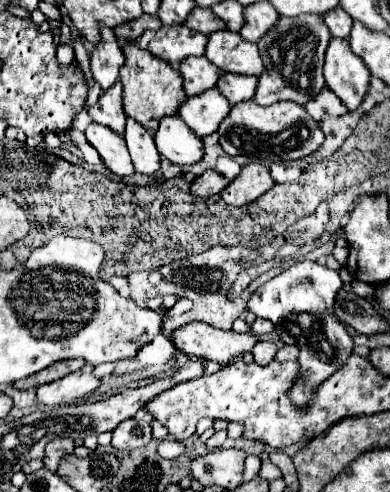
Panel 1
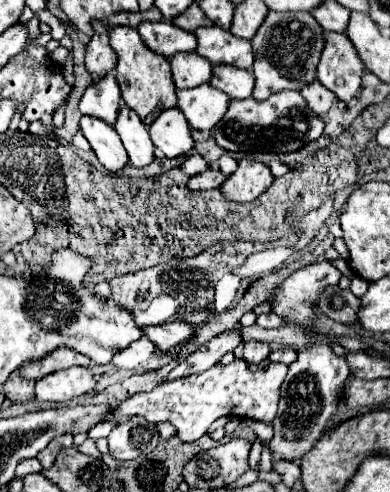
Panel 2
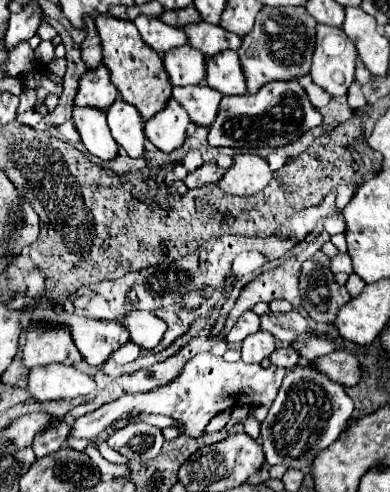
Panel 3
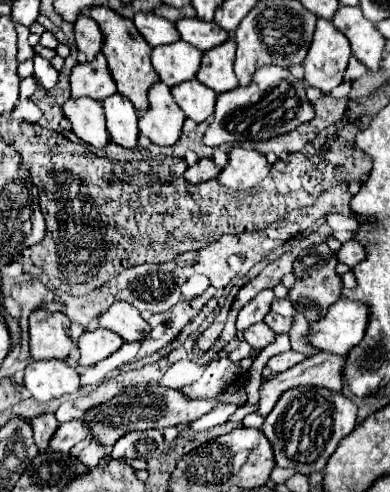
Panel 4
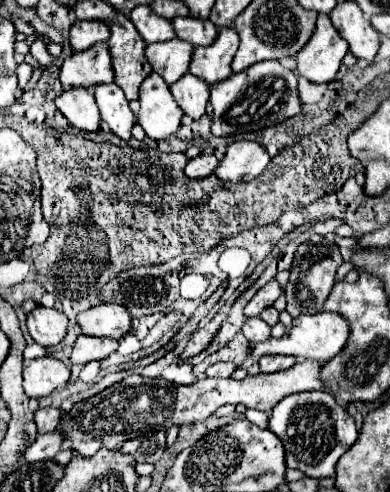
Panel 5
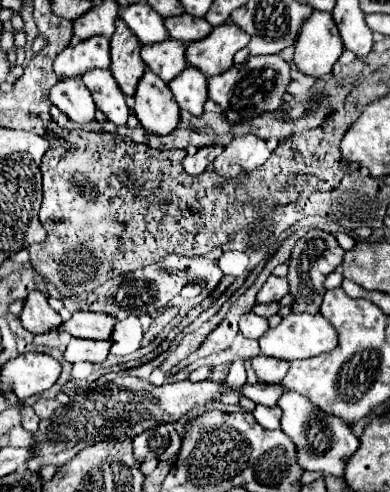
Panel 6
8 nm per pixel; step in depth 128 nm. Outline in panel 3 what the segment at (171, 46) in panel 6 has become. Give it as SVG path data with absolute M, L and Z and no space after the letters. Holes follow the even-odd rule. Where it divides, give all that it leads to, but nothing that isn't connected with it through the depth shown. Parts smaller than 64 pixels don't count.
M192 46L172 48L162 56L162 64L170 76L172 86L190 86L200 84L206 76L204 54L196 52Z

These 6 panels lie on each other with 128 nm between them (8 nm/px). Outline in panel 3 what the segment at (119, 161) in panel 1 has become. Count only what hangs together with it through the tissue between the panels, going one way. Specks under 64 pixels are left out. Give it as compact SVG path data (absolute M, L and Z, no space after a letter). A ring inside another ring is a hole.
M74 106L72 120L80 132L82 144L86 146L86 150L92 156L96 156L100 160L110 160L118 154L118 148L116 148L116 142L112 140L112 134L108 130L104 112L96 110L96 108Z

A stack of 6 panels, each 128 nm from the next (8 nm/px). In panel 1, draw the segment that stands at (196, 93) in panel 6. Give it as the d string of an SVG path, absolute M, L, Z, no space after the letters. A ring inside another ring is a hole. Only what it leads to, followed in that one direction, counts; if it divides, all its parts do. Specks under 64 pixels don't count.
M216 88L202 92L200 96L188 96L186 102L178 108L178 116L200 138L216 132L228 112L230 104L224 100L224 96L220 96Z

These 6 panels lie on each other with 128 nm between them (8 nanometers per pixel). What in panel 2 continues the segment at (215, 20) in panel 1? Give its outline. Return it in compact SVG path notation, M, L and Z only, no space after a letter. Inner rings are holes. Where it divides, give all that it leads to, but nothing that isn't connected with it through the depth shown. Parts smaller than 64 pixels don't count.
M194 2L186 12L182 12L180 16L176 16L174 20L172 20L172 24L176 24L178 28L182 28L182 30L188 30L188 32L194 32L196 28L200 28L200 26L210 26L212 22L206 18L206 14L198 8L198 4Z

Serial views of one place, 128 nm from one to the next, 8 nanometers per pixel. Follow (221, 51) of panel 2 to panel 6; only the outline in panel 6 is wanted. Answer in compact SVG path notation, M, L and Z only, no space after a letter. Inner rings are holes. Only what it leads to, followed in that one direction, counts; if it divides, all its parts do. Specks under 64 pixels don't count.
M190 14L170 16L170 18L164 20L164 26L166 26L170 38L180 40L184 44L202 40L212 32L212 26L204 18L196 18L196 16L190 16Z

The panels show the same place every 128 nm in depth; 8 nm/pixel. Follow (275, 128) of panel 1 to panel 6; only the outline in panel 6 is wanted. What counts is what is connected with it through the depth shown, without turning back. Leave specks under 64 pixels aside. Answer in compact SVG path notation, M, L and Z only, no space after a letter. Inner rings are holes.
M278 54L272 56L248 56L244 64L228 68L220 76L212 76L208 80L208 96L222 106L230 124L248 120L262 112L276 110L282 104L282 94L290 82L290 64L284 62Z

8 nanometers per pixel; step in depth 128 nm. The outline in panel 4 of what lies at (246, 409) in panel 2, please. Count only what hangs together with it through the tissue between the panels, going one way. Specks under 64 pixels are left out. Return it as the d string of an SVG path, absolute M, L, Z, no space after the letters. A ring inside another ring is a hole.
M220 358L220 360L212 360L206 366L202 378L182 388L182 392L188 394L190 398L210 398L216 396L222 388L238 382L240 382L240 372L236 372L236 366L228 358ZM70 420L66 424L60 424L52 440L48 442L48 452L70 452L74 444L84 440L88 436L88 428L82 420Z

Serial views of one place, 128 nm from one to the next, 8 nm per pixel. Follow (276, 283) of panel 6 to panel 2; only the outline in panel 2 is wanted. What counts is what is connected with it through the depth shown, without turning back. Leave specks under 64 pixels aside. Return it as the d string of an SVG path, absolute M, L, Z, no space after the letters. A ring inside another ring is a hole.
M238 324L236 328L228 330L228 332L222 332L220 336L212 338L210 342L206 342L204 346L200 346L196 352L192 352L188 358L184 358L170 374L166 380L174 380L174 378L182 378L182 376L190 376L190 374L196 374L196 372L204 372L208 370L212 364L216 364L226 352L234 350L238 344L242 344L240 340L240 330L242 326Z

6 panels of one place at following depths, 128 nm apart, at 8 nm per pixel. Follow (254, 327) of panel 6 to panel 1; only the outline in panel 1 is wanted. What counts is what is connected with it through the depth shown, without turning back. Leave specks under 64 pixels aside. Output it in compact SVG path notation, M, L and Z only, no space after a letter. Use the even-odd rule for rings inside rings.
M260 340L254 348L252 348L252 356L254 356L254 362L256 364L268 364L274 360L274 354L276 354L276 344L270 342L270 340Z

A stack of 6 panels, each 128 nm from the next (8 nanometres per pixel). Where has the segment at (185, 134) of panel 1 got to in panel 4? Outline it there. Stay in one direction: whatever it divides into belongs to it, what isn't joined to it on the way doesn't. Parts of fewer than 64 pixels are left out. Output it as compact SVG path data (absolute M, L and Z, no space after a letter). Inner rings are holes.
M158 80L148 90L148 102L148 110L144 110L138 120L140 132L158 146L174 144L180 138L186 116L174 102L170 88L162 80Z

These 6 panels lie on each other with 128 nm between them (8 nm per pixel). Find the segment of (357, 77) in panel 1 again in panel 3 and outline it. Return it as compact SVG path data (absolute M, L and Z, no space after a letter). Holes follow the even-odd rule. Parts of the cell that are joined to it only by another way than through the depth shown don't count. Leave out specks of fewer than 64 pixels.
M316 26L316 48L312 56L310 76L332 96L344 96L354 80L356 48L342 28Z

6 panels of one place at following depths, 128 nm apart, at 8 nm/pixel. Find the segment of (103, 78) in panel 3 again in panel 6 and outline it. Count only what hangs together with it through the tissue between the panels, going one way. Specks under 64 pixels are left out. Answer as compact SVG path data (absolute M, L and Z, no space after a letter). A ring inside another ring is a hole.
M92 36L76 46L64 48L54 60L58 78L82 76L90 68L110 68L110 42L104 36Z

